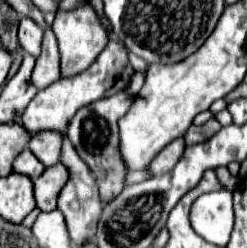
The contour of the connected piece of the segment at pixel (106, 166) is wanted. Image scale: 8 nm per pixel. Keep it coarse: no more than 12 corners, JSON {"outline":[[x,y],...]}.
{"outline":[[119,92],[81,108],[69,142],[97,180],[103,206],[125,188],[117,122]]}

